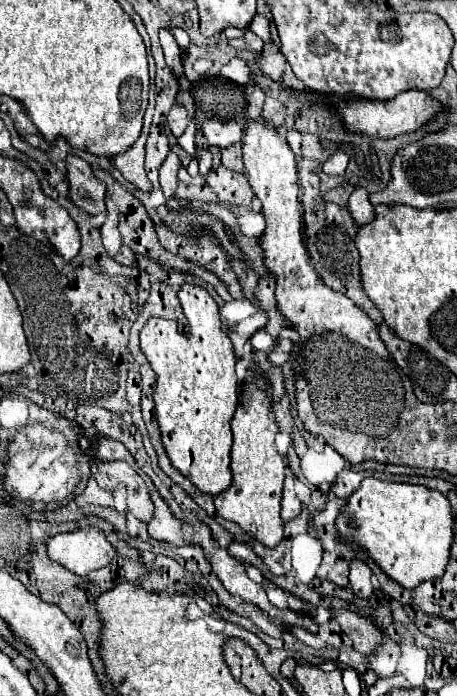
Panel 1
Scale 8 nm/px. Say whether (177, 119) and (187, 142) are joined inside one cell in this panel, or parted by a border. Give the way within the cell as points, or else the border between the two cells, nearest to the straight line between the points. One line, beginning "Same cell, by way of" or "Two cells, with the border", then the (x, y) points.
Two cells, with the border (177, 137), (181, 137), (184, 134), (191, 119)

